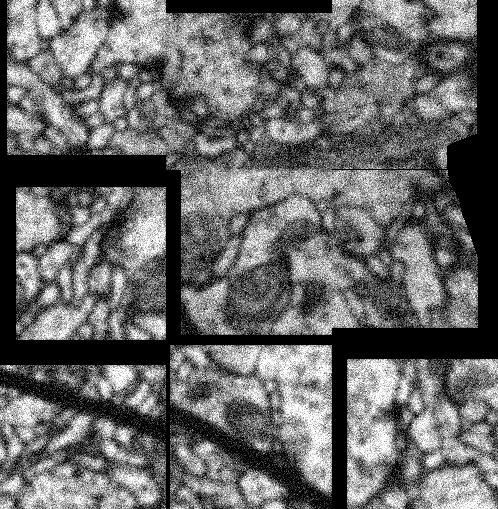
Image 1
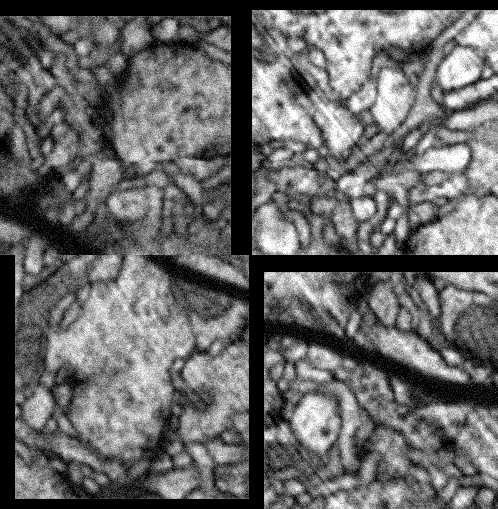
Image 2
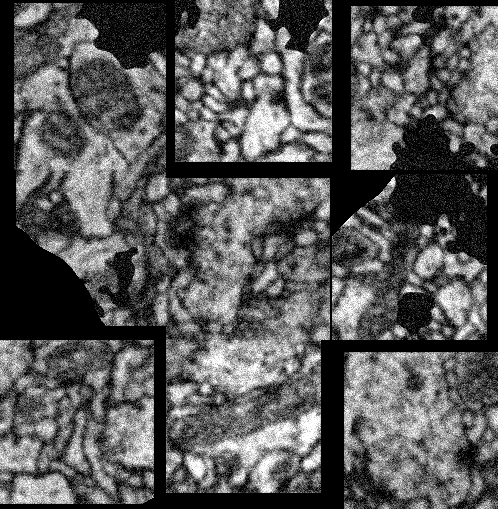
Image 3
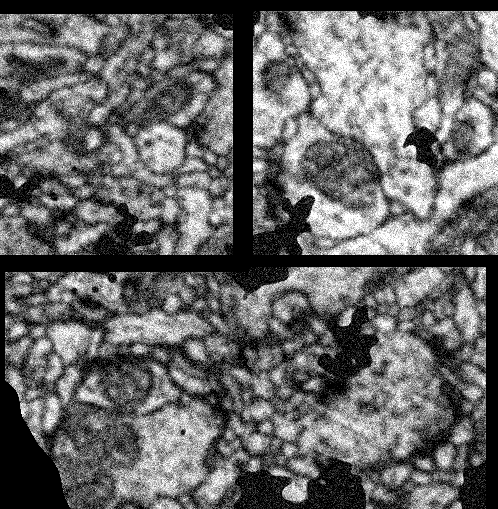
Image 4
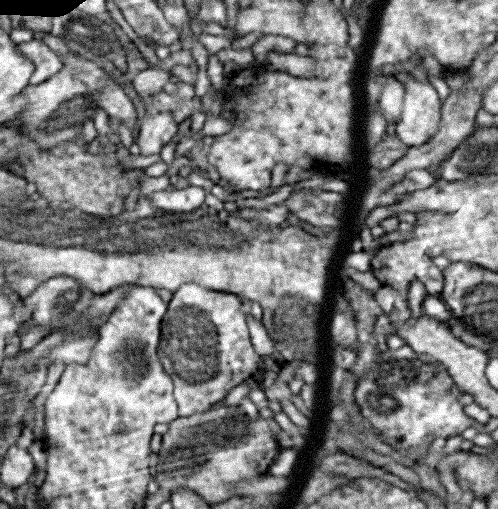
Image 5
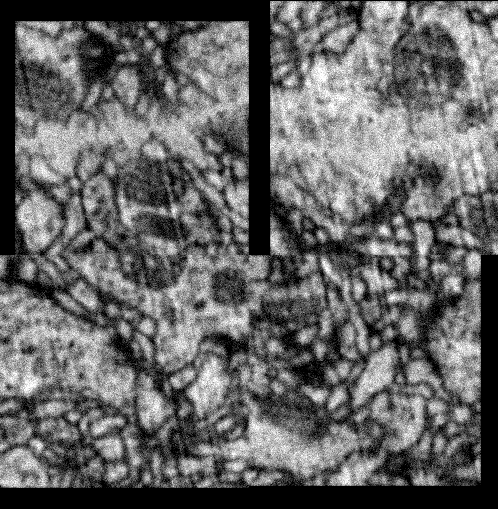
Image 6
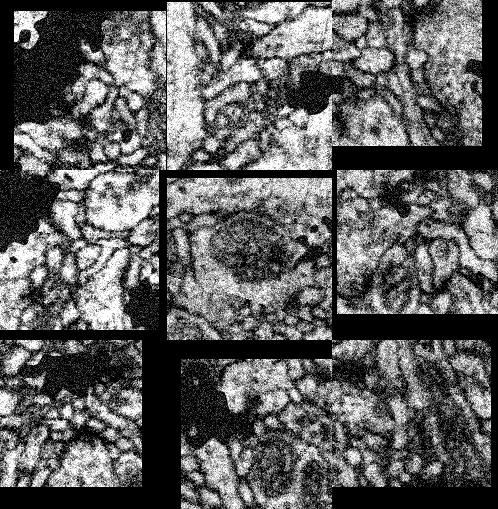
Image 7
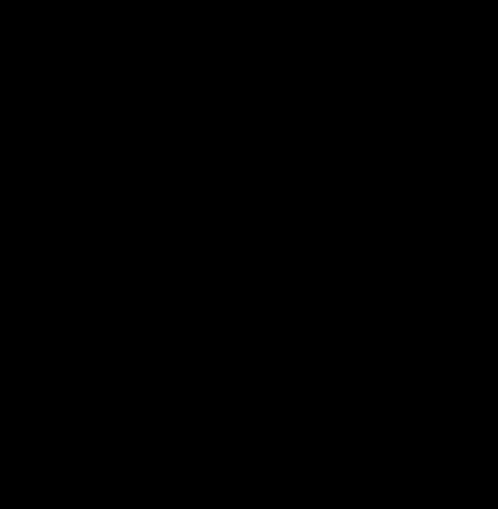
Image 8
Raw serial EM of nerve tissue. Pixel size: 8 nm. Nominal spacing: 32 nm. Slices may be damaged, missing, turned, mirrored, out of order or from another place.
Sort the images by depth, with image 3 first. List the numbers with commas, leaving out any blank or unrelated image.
3, 5, 1, 4, 2, 6, 7

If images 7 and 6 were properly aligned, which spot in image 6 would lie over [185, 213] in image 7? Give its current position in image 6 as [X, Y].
[373, 478]

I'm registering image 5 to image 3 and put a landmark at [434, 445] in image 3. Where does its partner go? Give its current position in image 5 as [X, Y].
[111, 495]

